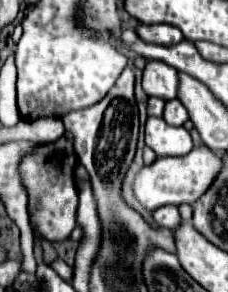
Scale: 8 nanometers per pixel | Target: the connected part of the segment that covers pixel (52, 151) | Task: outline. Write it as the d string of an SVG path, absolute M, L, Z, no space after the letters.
M68 132L52 144L42 144L36 148L34 154L26 156L20 164L22 180L28 190L30 202L30 222L36 224L40 234L50 240L64 240L76 226L76 208L78 208L78 192L74 182L74 168L76 168L76 152L72 148L72 138Z

